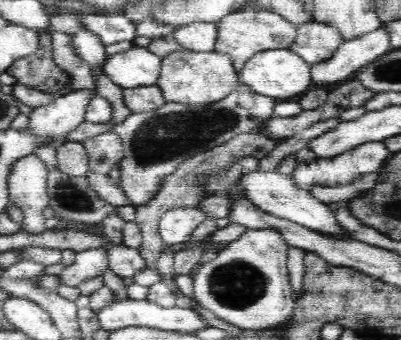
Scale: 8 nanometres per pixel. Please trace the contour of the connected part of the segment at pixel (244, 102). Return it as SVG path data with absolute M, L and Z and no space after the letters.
M239 83L233 93L209 104L189 105L167 101L165 105L152 112L129 114L121 123L113 127L114 132L121 138L124 151L124 157L117 166L120 169L120 181L117 184L134 206L147 203L159 191L164 177L175 172L189 160L189 157L207 153L209 149L217 148L242 133L251 133L263 128L268 119L275 116L275 103L277 103L275 98L255 93L248 85Z

